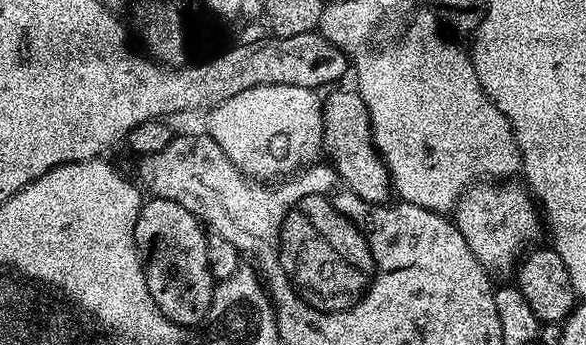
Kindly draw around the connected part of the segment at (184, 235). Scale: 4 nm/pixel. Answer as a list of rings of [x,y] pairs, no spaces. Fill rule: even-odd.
[[[152,197],[144,206],[139,206],[134,217],[134,245],[144,257],[144,273],[142,280],[148,288],[151,304],[160,308],[159,316],[176,327],[196,327],[207,318],[212,306],[214,282],[212,268],[208,262],[208,233],[205,226],[186,207],[178,207],[178,203],[170,203],[170,199]]]

